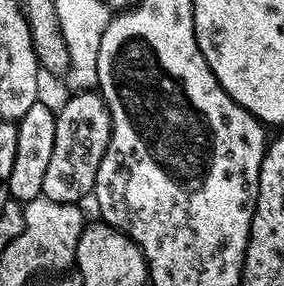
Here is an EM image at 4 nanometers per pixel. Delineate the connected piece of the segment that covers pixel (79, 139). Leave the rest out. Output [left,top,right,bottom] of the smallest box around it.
[41,90,111,204]

